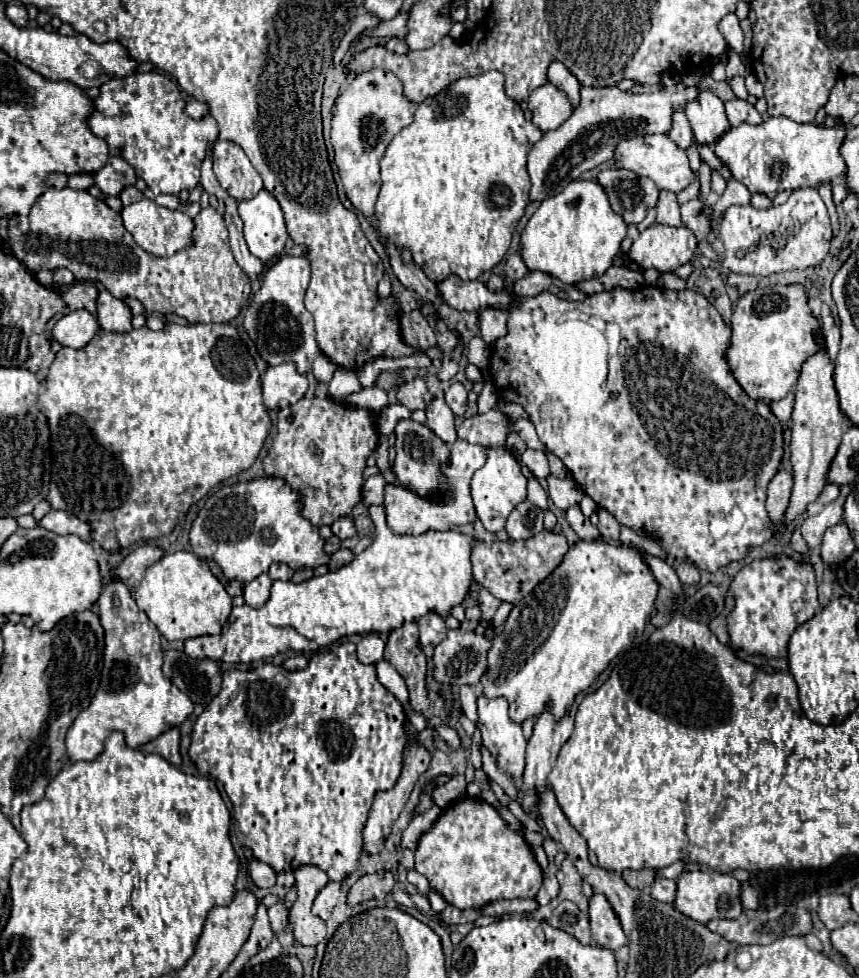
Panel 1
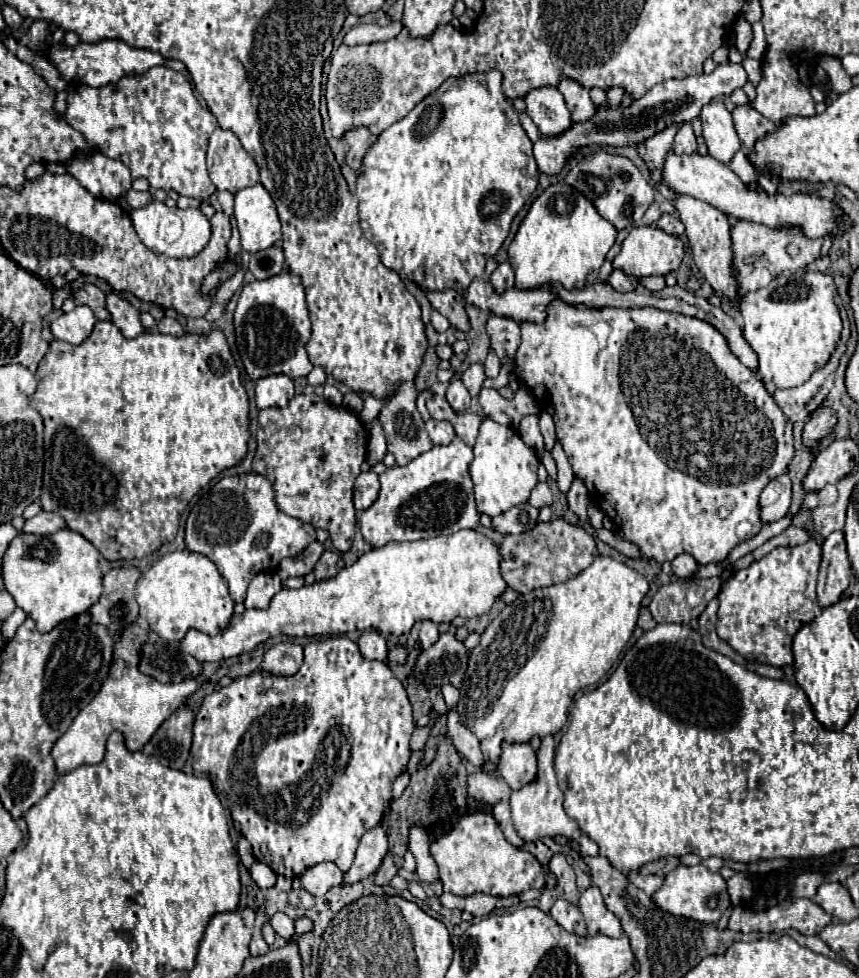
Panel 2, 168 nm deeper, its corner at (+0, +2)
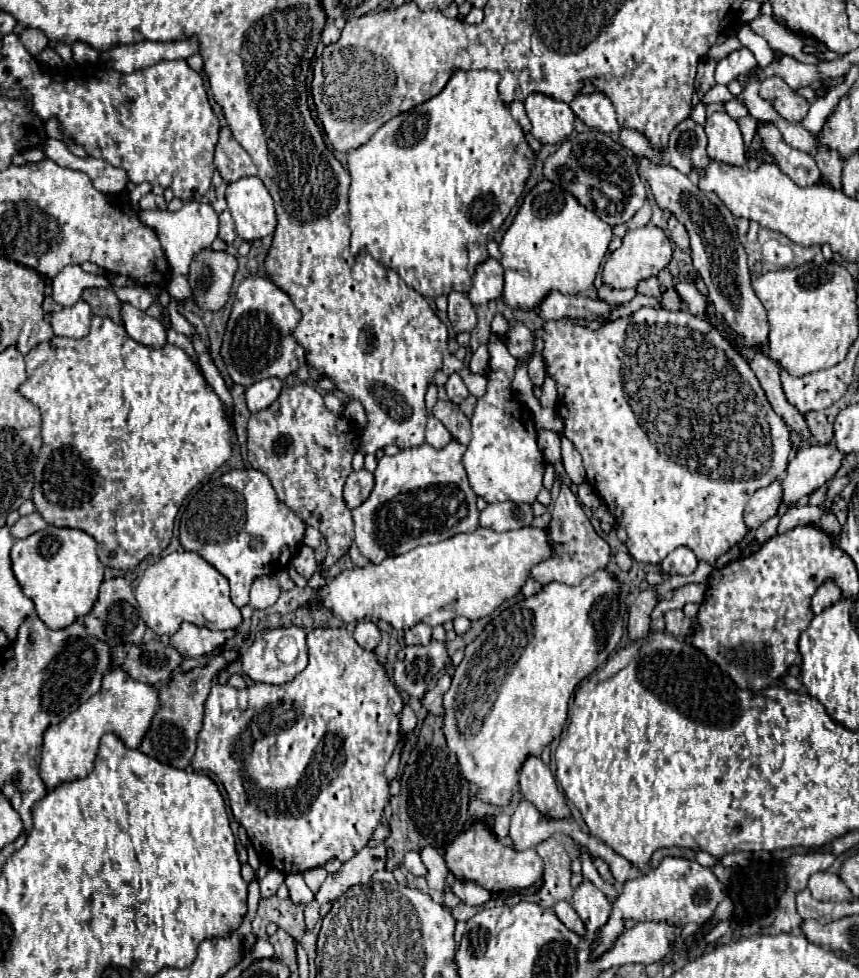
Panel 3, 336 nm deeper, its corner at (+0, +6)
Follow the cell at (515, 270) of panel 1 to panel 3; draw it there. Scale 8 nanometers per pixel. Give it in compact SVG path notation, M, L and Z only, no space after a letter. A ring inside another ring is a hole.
M489 258L485 264L477 266L473 286L469 290L469 300L473 304L487 304L503 294L503 266Z

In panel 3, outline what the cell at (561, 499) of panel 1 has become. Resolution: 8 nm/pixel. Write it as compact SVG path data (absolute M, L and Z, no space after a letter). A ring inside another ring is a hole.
M539 430L537 432L537 444L541 446L541 452L549 464L561 462L561 442L559 436L551 430Z

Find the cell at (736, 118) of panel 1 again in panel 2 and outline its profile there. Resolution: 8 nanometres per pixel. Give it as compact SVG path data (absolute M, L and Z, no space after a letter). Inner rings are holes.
M749 104L737 106L733 110L733 122L735 122L735 130L747 150L753 150L755 142L759 138L763 138L765 134L771 134L777 130L777 124L773 124L767 118L763 118L761 114L757 114L757 110L753 110Z

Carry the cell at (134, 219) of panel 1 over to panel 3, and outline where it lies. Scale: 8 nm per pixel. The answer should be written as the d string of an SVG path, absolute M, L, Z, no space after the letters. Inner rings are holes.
M187 202L179 212L169 212L169 210L139 210L139 218L145 226L155 230L159 236L161 248L167 256L167 262L173 270L173 274L187 274L193 258L211 246L211 242L217 238L217 226L219 218L217 212L211 208L211 204L205 202Z

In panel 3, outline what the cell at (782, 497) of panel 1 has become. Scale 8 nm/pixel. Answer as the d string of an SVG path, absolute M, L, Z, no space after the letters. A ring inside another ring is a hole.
M779 480L757 490L745 508L745 524L749 528L759 528L765 520L775 516L779 504L783 502L781 494L783 494L783 490L781 490Z

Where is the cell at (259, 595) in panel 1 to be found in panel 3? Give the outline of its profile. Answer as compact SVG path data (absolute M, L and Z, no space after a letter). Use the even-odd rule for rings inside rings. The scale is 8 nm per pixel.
M261 576L261 578L255 578L253 580L253 586L251 586L251 600L249 600L249 606L255 608L255 610L263 610L263 608L269 608L277 602L279 598L279 584L277 584L277 578L275 576Z

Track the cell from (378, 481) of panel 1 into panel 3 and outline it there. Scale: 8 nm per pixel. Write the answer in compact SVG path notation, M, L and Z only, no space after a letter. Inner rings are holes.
M363 468L359 472L351 472L347 478L347 484L345 484L345 490L343 490L343 498L345 498L347 506L349 508L361 506L369 498L373 486L375 486L375 478L369 470Z

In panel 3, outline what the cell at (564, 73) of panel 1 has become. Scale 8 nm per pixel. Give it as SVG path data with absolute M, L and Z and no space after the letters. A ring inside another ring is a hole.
M601 92L577 94L577 98L573 98L573 102L569 106L575 112L575 116L589 128L597 128L601 132L619 132L621 130L617 124L615 106Z

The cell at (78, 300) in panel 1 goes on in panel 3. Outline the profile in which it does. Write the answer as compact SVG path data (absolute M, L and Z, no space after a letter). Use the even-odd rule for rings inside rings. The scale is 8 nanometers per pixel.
M87 288L83 290L83 300L89 302L93 316L107 316L113 322L121 324L121 316L119 316L119 308L121 308L121 300L107 288Z

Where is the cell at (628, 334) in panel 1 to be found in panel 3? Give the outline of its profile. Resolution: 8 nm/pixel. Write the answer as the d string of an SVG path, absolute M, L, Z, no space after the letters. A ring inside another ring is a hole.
M659 306L659 308L639 308L637 312L633 312L625 318L603 324L599 330L589 330L585 326L573 324L571 318L569 320L567 318L551 320L551 322L543 322L543 326L533 332L533 336L543 340L541 356L545 360L547 374L557 382L557 392L559 392L557 414L561 416L563 426L565 426L563 434L573 442L573 446L581 454L589 484L595 488L599 498L603 498L603 502L607 504L607 508L615 516L615 520L627 530L627 550L635 560L659 564L675 548L687 546L689 550L695 552L695 556L699 560L705 560L713 566L721 554L725 554L731 546L735 546L737 542L743 540L743 536L749 532L749 528L745 526L745 520L743 520L749 498L753 496L755 490L771 484L787 470L787 458L791 452L791 440L789 440L791 430L789 430L789 426L785 426L785 420L771 408L771 404L765 398L765 392L761 390L759 380L753 374L753 370L749 368L749 364L717 332L717 328L711 322L707 322L701 316L693 316L687 310L669 312L663 306Z

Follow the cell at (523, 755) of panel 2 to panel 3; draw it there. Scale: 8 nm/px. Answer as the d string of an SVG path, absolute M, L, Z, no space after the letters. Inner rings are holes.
M529 756L519 770L519 788L523 798L533 802L549 818L571 816L565 796L559 792L553 772L541 758Z

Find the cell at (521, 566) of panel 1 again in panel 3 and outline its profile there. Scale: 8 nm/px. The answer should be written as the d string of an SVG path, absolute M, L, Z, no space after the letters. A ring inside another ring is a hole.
M561 486L559 498L555 500L555 506L551 512L551 522L547 526L547 532L549 532L549 544L551 544L555 556L551 556L531 568L531 578L535 582L539 582L539 584L561 582L561 584L577 586L589 574L607 566L609 544L603 538L599 538L599 534L593 530L589 518L585 516L583 508L579 506L577 496L569 490L569 486Z

